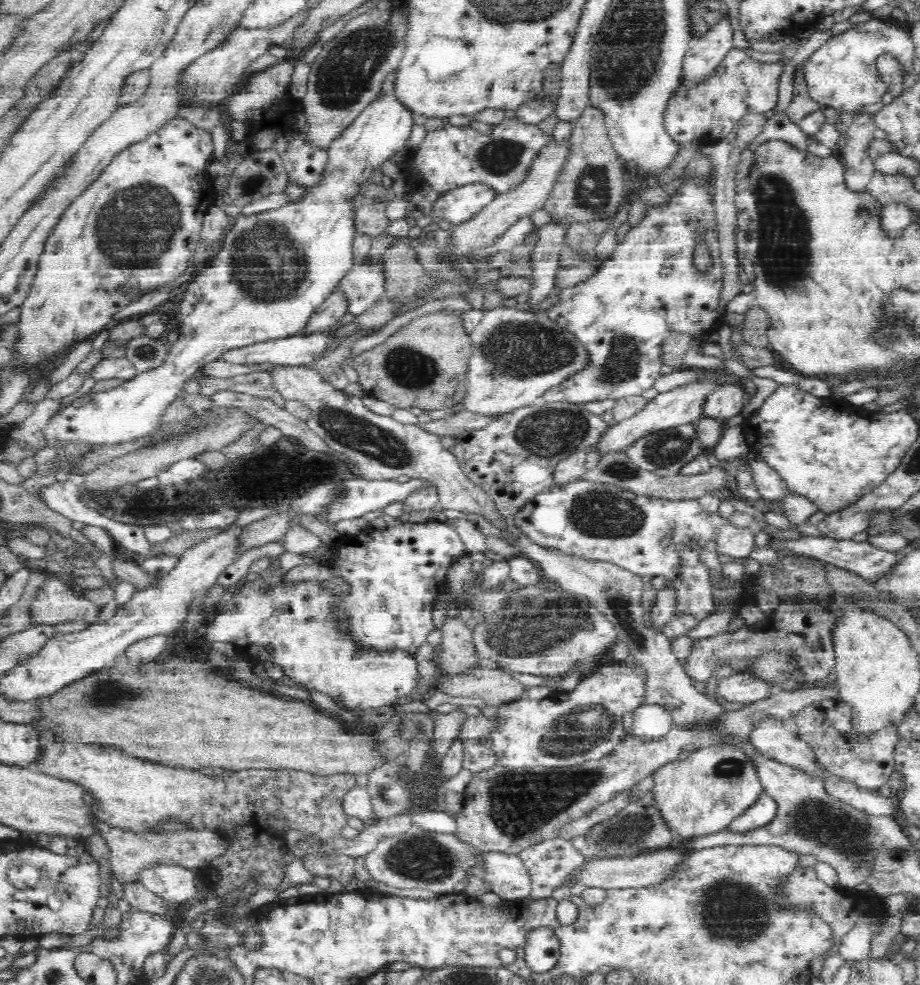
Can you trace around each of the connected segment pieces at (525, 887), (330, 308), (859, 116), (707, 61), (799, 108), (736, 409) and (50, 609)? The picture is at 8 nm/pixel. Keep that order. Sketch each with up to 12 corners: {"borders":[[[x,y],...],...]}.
{"borders":[[[487,854],[473,876],[502,900],[530,894],[532,876],[514,854]],[[332,293],[298,330],[298,336],[329,332],[345,314]],[[856,112],[842,134],[847,185],[864,190],[876,171],[868,148],[874,113]],[[730,9],[691,43],[684,82],[710,74],[734,49]],[[803,60],[793,78],[792,102],[784,111],[798,120],[820,108],[807,88]],[[718,386],[706,396],[704,419],[722,422],[744,412],[744,392]],[[48,580],[32,624],[96,623],[100,607],[66,583]]]}

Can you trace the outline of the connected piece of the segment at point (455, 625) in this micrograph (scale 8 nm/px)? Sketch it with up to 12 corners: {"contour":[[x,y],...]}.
{"contour":[[448,614],[438,647],[441,670],[463,673],[477,665],[472,631]]}

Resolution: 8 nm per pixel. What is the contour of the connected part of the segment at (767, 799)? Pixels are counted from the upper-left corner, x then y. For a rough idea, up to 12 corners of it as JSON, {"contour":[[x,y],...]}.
{"contour":[[765,793],[725,828],[730,834],[770,824],[778,801]]}

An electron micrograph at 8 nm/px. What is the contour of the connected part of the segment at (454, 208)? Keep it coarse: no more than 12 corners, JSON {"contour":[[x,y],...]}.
{"contour":[[468,183],[438,198],[438,219],[463,225],[494,201],[486,183]]}

